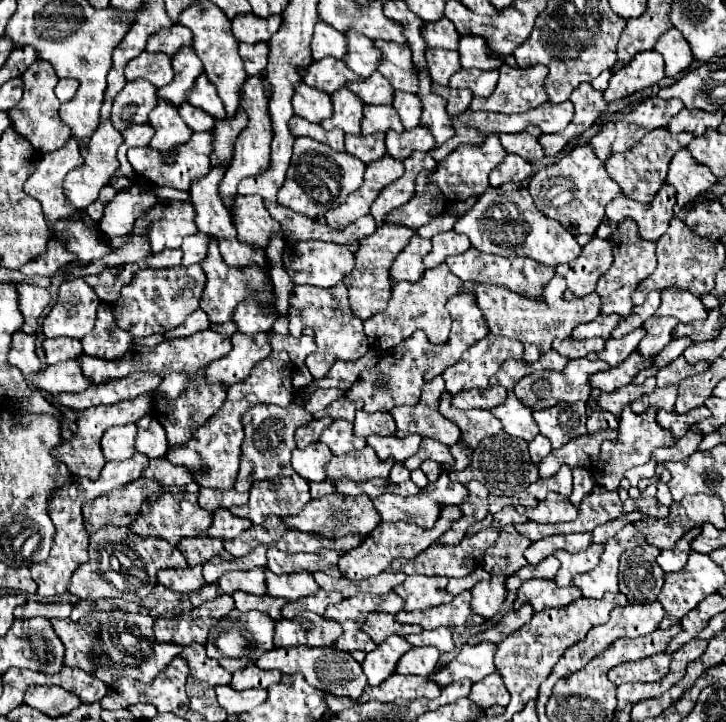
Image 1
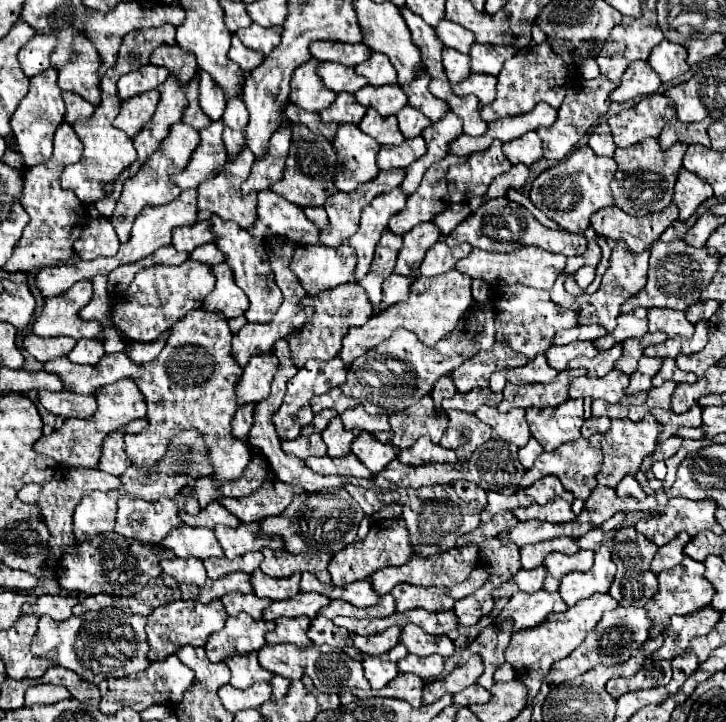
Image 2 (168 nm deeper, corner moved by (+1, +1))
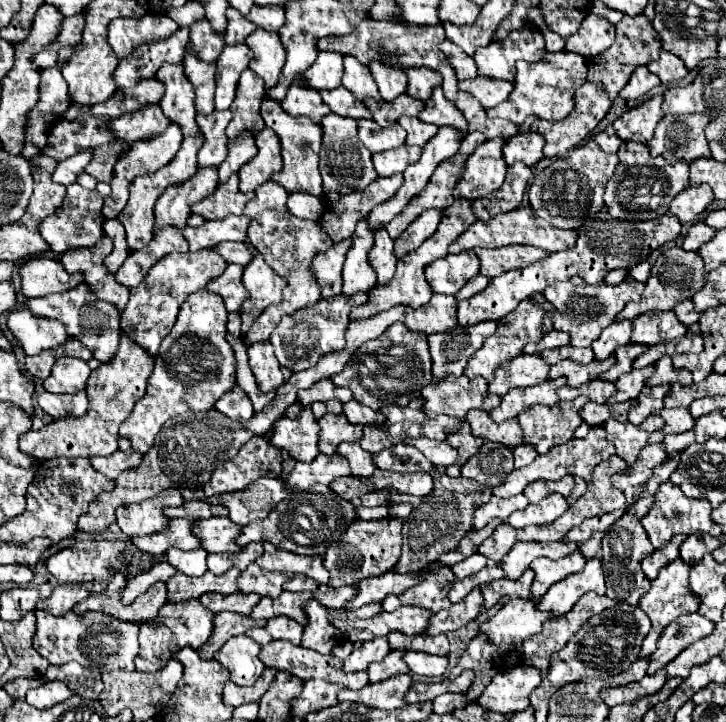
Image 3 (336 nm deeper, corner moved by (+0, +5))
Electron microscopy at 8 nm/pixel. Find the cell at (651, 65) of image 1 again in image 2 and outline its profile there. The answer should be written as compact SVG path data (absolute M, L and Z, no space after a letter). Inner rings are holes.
M636 60L624 72L620 86L610 94L610 100L612 102L626 102L626 100L642 98L642 96L654 94L660 88L660 84L662 84L662 80L654 72L654 68L648 64L648 60Z

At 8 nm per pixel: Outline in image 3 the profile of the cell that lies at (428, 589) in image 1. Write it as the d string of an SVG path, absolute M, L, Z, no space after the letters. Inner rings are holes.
M451 568L427 570L427 574L421 576L421 580L413 588L407 588L407 592L401 596L387 596L387 600L383 600L383 610L393 612L399 606L419 606L431 612L447 610L451 606L447 592L451 590L453 582L455 576Z

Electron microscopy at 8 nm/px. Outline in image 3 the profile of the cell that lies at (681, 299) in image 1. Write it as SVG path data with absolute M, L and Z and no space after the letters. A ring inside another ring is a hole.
M651 312L651 316L639 316L633 320L633 344L653 346L659 342L675 340L683 336L687 328L677 320L673 312Z

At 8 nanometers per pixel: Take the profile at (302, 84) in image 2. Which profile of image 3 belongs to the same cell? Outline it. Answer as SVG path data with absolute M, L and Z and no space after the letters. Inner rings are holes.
M319 52L315 64L303 72L305 82L315 90L331 90L341 86L343 76L343 56L337 52Z

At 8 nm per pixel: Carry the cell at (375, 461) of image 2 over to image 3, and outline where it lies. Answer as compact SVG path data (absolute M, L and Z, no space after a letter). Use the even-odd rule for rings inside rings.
M343 442L337 446L337 454L349 460L351 476L369 478L375 472L375 466L371 464L371 454L365 452L359 442Z

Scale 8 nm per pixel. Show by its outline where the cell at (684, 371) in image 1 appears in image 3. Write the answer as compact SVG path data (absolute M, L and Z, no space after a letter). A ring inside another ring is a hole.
M661 358L657 364L655 364L655 372L647 378L647 386L657 386L657 384L683 384L683 386L689 386L693 380L691 380L691 372L687 372L685 368L675 368L671 364L671 358Z

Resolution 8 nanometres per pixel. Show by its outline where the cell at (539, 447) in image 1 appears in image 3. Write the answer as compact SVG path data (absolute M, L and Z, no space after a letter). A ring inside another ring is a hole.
M517 446L513 450L513 456L515 456L515 468L519 468L519 466L531 464L537 458L537 452L533 448L527 448L527 446Z

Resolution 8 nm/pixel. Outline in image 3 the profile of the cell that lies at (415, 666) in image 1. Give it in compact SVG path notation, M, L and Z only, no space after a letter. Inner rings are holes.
M407 652L403 660L411 668L413 674L427 676L427 678L441 678L449 664L445 656L431 656L423 652Z

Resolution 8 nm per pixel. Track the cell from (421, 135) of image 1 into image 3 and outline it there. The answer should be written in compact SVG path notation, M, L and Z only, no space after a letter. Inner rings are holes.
M399 146L391 152L379 152L373 154L373 164L379 176L393 176L399 172L405 172L405 168L413 162L417 162L421 156L421 148L411 148L411 146Z

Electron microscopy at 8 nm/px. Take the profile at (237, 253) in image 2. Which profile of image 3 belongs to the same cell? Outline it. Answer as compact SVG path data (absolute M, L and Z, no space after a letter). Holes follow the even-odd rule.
M249 244L251 252L253 252L253 260L245 266L243 272L243 284L249 292L249 298L241 304L239 316L241 316L241 336L247 336L251 324L259 318L259 314L269 306L281 300L281 292L287 286L287 282L273 272L271 266L267 266L267 262L263 260L263 256L259 256L259 252L253 250L253 246Z

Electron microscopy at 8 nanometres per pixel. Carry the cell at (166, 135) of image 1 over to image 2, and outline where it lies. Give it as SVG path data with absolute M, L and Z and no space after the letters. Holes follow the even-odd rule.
M178 122L170 126L168 136L164 138L164 142L160 144L160 148L146 160L146 164L124 182L124 190L122 196L110 216L110 222L120 238L120 242L126 242L130 238L130 228L136 220L136 216L142 212L144 206L158 206L158 204L166 204L170 200L174 200L180 194L180 188L176 188L174 184L170 184L170 176L178 174L186 168L190 154L194 152L194 148L198 146L198 130Z

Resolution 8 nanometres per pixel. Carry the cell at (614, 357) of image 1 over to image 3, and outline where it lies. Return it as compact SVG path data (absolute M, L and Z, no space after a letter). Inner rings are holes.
M611 356L611 358L603 360L603 362L593 360L591 364L575 364L571 360L565 360L565 362L559 362L559 364L551 366L549 378L563 376L563 378L567 378L567 386L581 386L587 380L595 380L601 372L611 368L613 362L615 362L615 356Z

